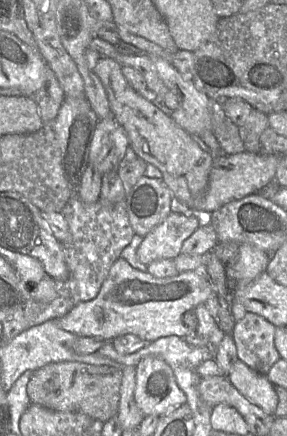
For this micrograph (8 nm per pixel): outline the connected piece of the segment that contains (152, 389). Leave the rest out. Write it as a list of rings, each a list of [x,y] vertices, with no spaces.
[[[148,356],[136,366],[135,401],[144,416],[163,416],[187,403],[170,366],[161,358]]]

